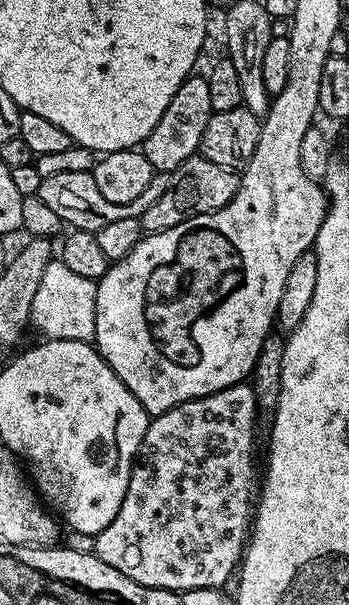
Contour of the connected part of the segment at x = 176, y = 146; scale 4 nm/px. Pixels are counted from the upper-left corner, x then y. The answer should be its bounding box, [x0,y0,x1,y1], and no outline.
[140,74,214,174]

